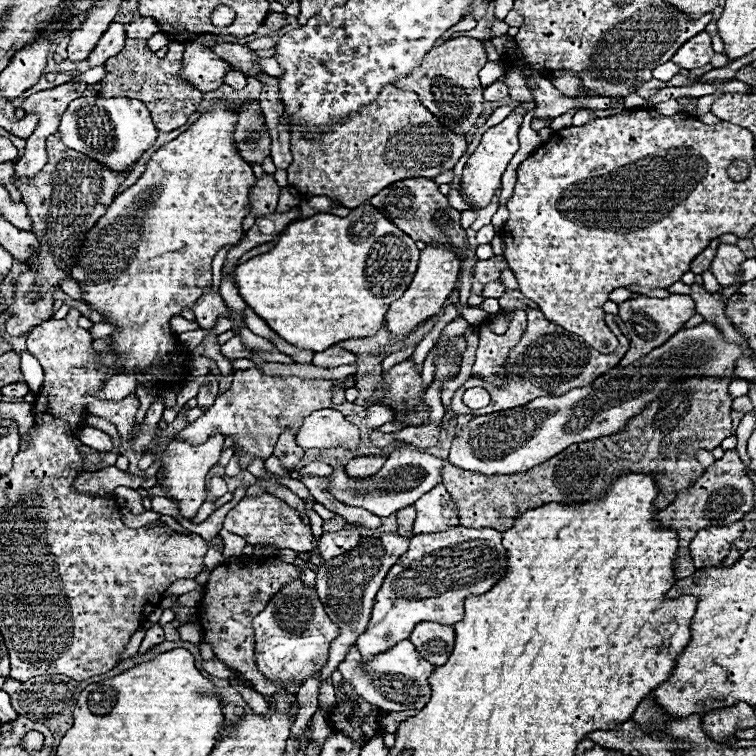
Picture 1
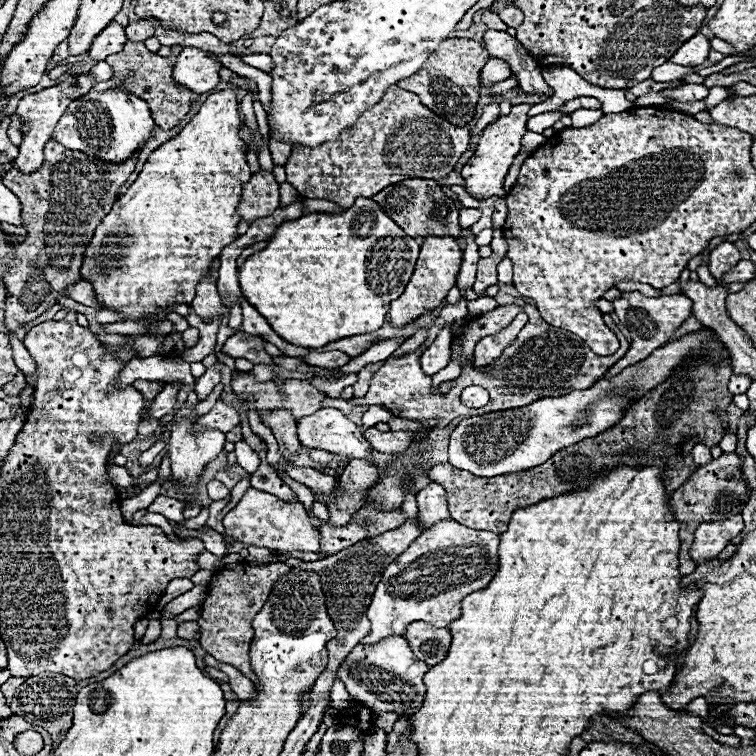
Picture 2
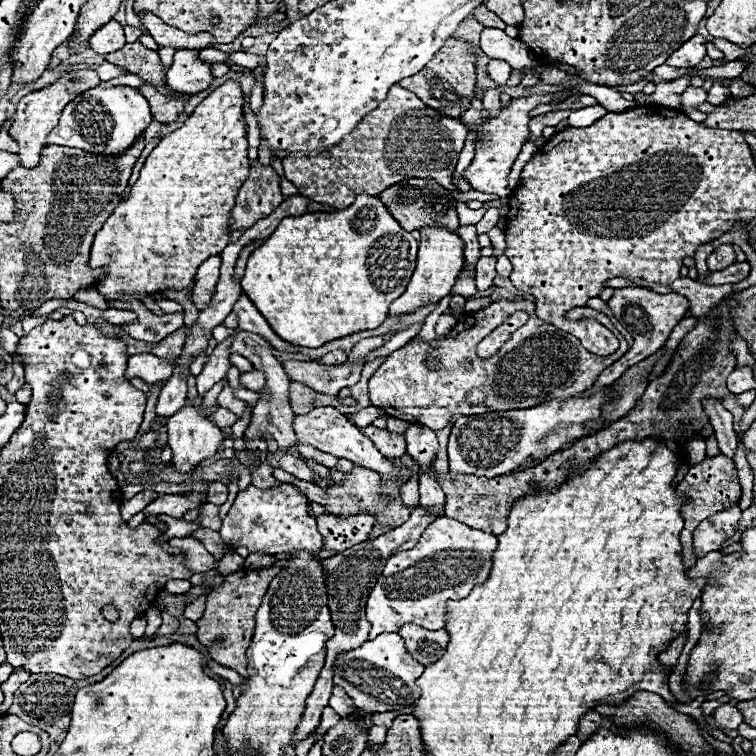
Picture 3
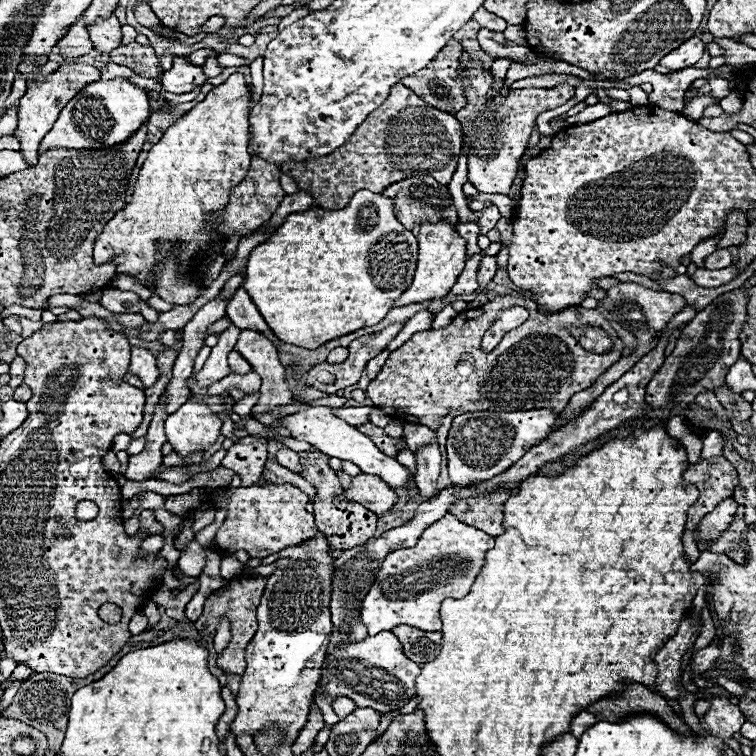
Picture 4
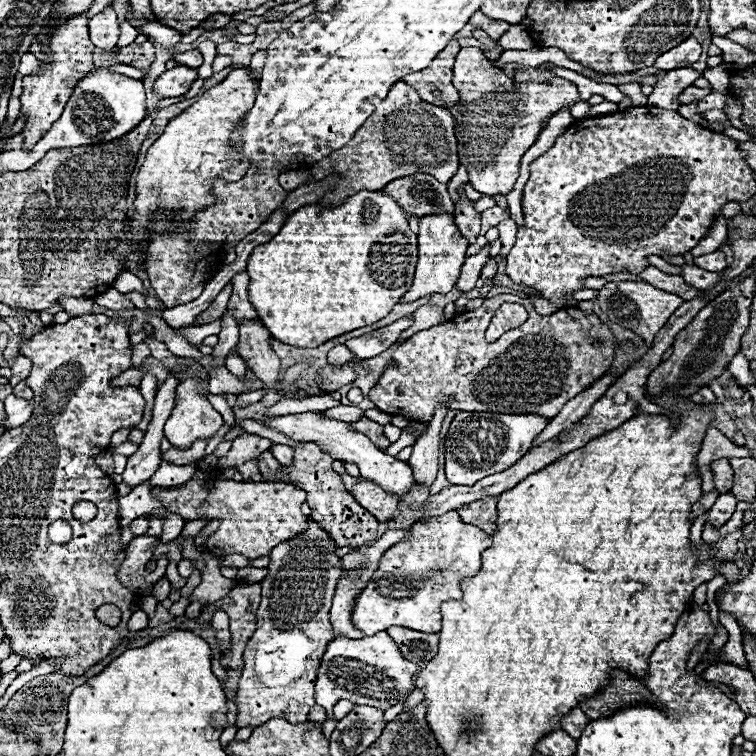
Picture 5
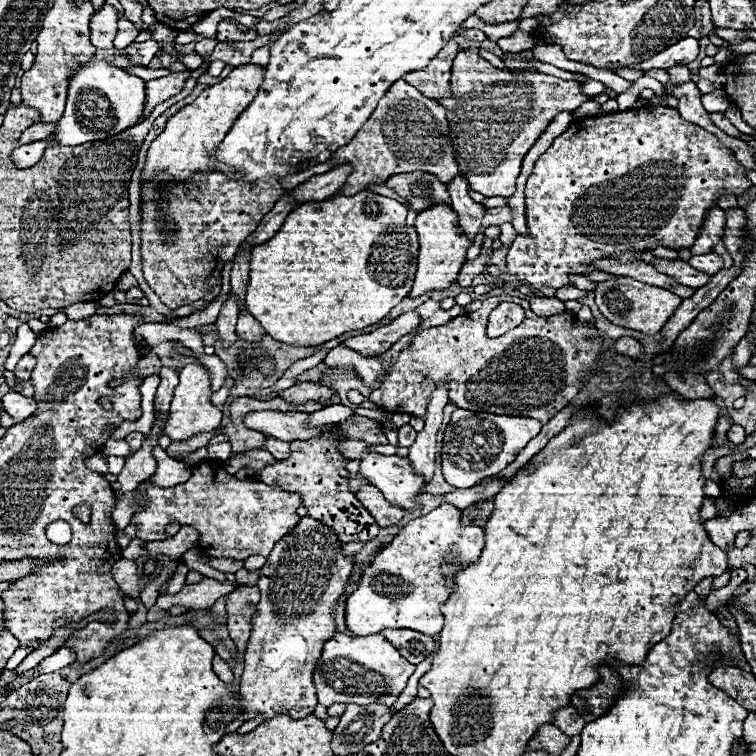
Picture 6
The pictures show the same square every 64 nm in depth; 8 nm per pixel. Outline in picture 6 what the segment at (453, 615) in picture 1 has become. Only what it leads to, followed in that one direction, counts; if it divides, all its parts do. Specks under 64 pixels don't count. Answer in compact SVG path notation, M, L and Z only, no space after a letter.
M442 504L430 514L414 518L402 528L394 542L378 552L374 564L364 572L362 584L346 604L346 624L356 636L378 634L384 628L410 628L428 636L442 630L440 604L444 604L454 592L454 578L444 578L442 566L456 562L464 570L476 564L484 550L482 528L462 528L460 510L450 504Z

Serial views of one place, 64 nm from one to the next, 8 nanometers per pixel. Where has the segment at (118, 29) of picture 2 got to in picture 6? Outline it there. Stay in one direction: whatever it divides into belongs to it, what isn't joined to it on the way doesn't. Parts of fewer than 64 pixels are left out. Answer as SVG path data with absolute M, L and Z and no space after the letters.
M104 4L102 10L92 16L90 32L96 48L114 48L112 42L118 34L118 12L110 4Z

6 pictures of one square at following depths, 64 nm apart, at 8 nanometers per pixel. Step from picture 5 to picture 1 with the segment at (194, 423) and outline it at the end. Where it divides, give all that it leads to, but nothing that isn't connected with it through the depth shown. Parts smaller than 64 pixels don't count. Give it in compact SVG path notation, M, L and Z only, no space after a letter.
M216 434L208 442L200 446L190 446L180 440L172 440L166 448L166 452L160 456L160 466L166 468L166 476L162 482L162 488L166 490L166 496L178 504L178 512L184 518L194 518L200 504L206 500L206 474L208 470L218 462L222 452L224 436Z

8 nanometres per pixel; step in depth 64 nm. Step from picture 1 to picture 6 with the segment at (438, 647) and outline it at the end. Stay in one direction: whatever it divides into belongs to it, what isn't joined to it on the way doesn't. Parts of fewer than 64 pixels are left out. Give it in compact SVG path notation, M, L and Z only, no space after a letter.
M388 628L382 630L382 634L396 646L396 650L412 664L420 664L426 656L430 656L436 648L434 636L420 634L416 630L400 630L400 628Z

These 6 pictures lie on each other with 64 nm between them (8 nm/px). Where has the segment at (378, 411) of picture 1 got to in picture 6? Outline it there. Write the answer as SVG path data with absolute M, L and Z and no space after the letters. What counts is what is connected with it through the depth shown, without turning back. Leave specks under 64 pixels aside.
M334 404L334 406L326 406L324 410L314 412L310 416L310 422L312 422L312 426L318 426L318 424L324 424L324 422L346 422L352 416L356 416L352 408L342 406L342 404Z

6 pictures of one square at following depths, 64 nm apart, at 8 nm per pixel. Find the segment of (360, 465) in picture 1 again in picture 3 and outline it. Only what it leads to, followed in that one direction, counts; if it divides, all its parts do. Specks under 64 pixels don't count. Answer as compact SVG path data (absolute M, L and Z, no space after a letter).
M354 464L354 468L344 474L342 484L334 484L334 486L330 486L328 490L318 488L318 486L314 486L314 484L310 484L310 482L296 480L294 476L290 476L288 472L284 472L284 470L280 470L280 468L274 470L274 478L280 480L280 482L294 482L300 490L306 492L306 496L310 498L310 502L318 502L318 504L322 504L324 508L328 506L328 508L326 508L328 514L342 516L342 518L348 518L348 516L352 516L352 514L358 514L360 510L380 512L380 510L384 510L386 504L390 502L388 496L382 496L382 478L380 478L380 474L376 474L374 470L362 468L362 466L358 466L358 464Z

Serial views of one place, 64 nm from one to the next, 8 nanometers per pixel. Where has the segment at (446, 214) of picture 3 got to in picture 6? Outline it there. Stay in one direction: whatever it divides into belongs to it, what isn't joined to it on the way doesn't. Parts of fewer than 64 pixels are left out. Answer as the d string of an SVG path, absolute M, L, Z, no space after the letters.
M416 170L412 174L396 174L386 182L386 186L392 188L398 196L402 196L408 202L408 206L416 212L428 210L438 202L450 206L446 184L438 182L438 178L428 172Z

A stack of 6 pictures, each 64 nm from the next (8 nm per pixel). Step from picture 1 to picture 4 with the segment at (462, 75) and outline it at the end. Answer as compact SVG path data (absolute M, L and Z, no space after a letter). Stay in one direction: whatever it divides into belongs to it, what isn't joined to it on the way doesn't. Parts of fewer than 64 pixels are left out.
M450 38L448 44L444 46L444 50L440 50L440 54L436 54L436 58L420 72L408 76L408 78L402 78L400 84L404 84L406 88L410 88L412 92L416 92L424 102L428 102L430 106L438 108L438 110L444 110L444 112L450 112L450 114L456 114L458 110L462 110L462 106L466 106L466 96L464 96L464 82L460 82L460 58L464 54L464 48L458 40Z

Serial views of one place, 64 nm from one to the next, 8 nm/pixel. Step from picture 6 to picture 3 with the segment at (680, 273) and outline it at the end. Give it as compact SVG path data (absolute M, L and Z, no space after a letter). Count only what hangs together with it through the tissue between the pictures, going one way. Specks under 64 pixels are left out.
M736 262L736 264L728 266L726 270L710 272L708 278L704 278L704 280L698 278L698 280L704 282L704 284L718 286L718 284L734 284L734 282L740 282L740 280L744 280L748 274L750 274L750 264L748 264L748 262Z

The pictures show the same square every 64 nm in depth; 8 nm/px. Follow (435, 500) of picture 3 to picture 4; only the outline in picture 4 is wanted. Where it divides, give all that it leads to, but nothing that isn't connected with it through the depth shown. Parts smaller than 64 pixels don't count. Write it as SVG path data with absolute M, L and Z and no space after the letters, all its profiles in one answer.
M424 446L416 454L416 482L420 496L424 500L434 498L440 490L436 488L436 478L440 474L440 452L438 446Z

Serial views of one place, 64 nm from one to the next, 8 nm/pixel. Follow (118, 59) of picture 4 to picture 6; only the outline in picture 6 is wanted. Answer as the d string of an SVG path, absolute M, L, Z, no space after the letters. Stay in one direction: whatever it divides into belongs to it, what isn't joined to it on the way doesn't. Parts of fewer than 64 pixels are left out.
M148 40L140 42L140 44L132 42L124 49L124 54L134 66L148 66L158 50L160 50L160 44L154 42L154 40Z

